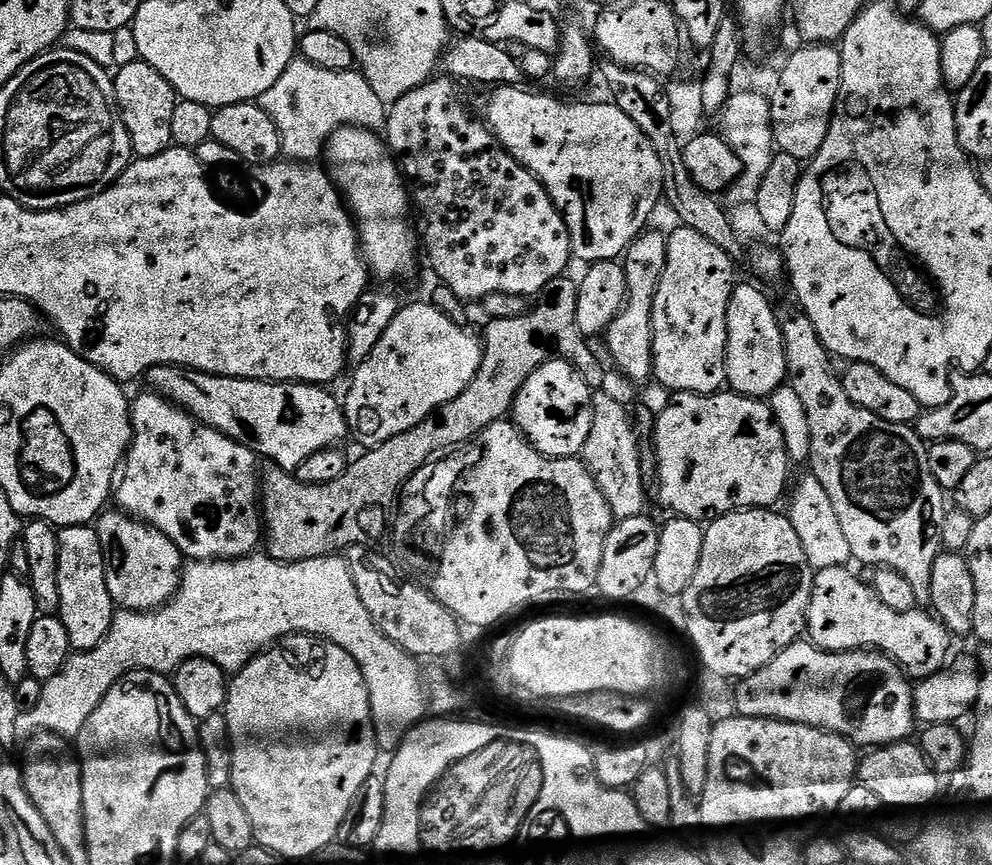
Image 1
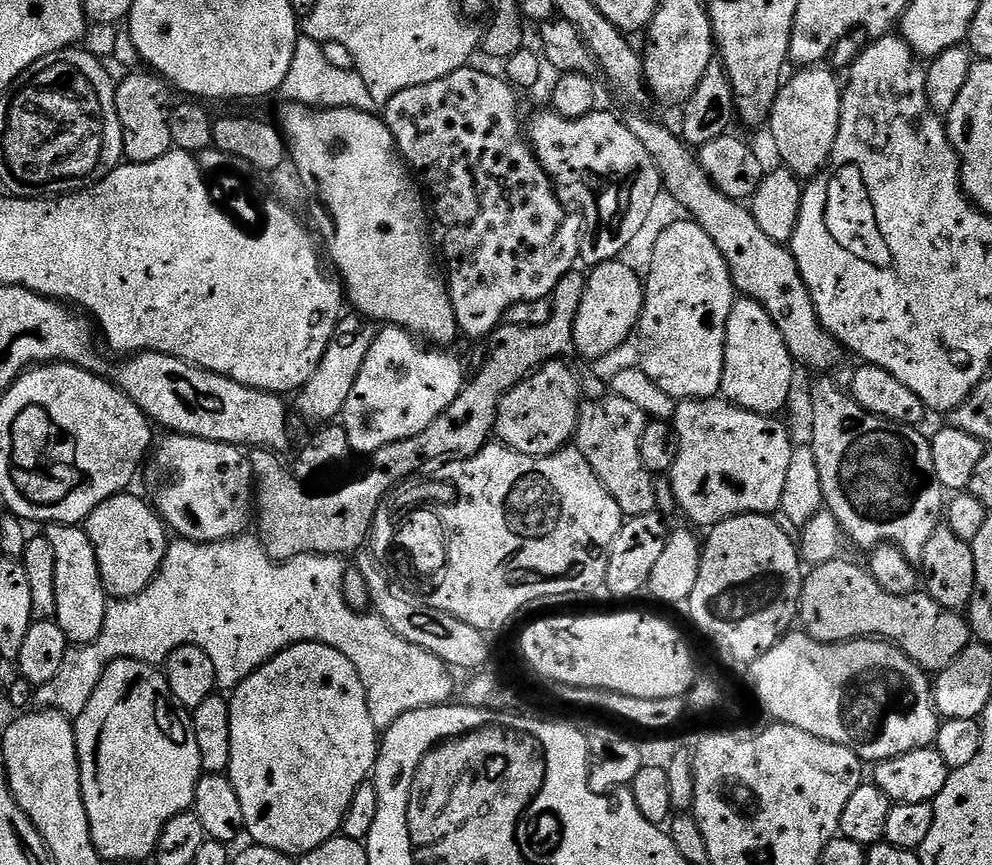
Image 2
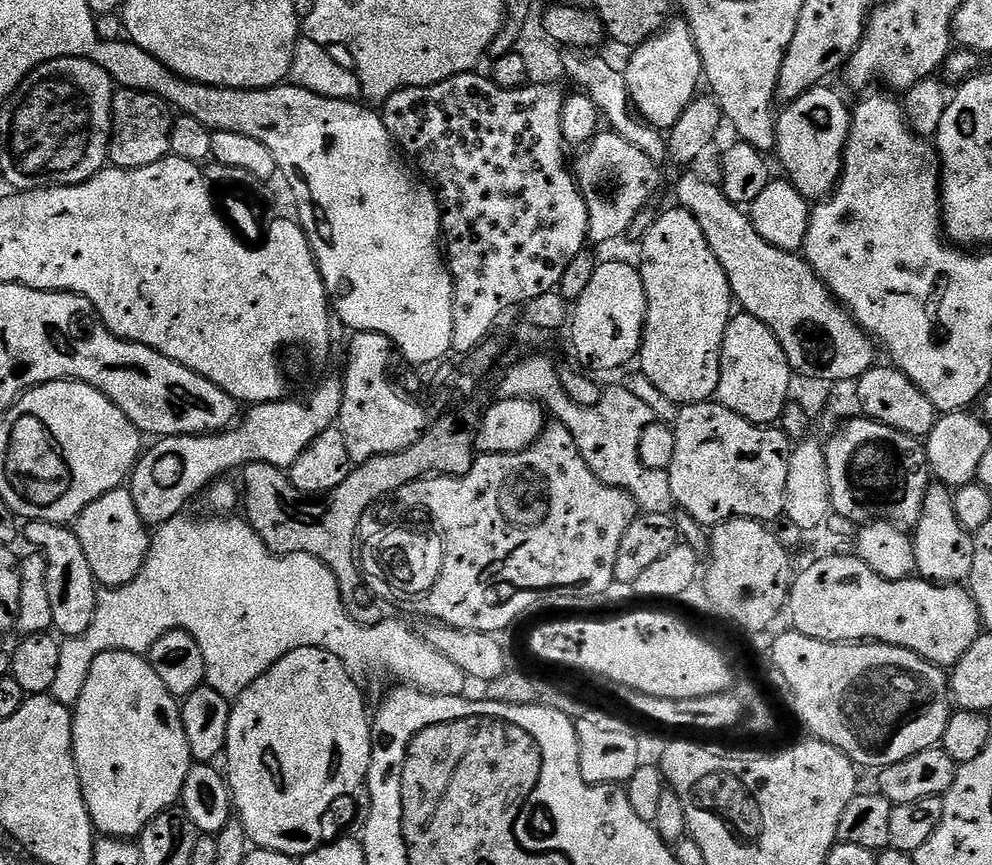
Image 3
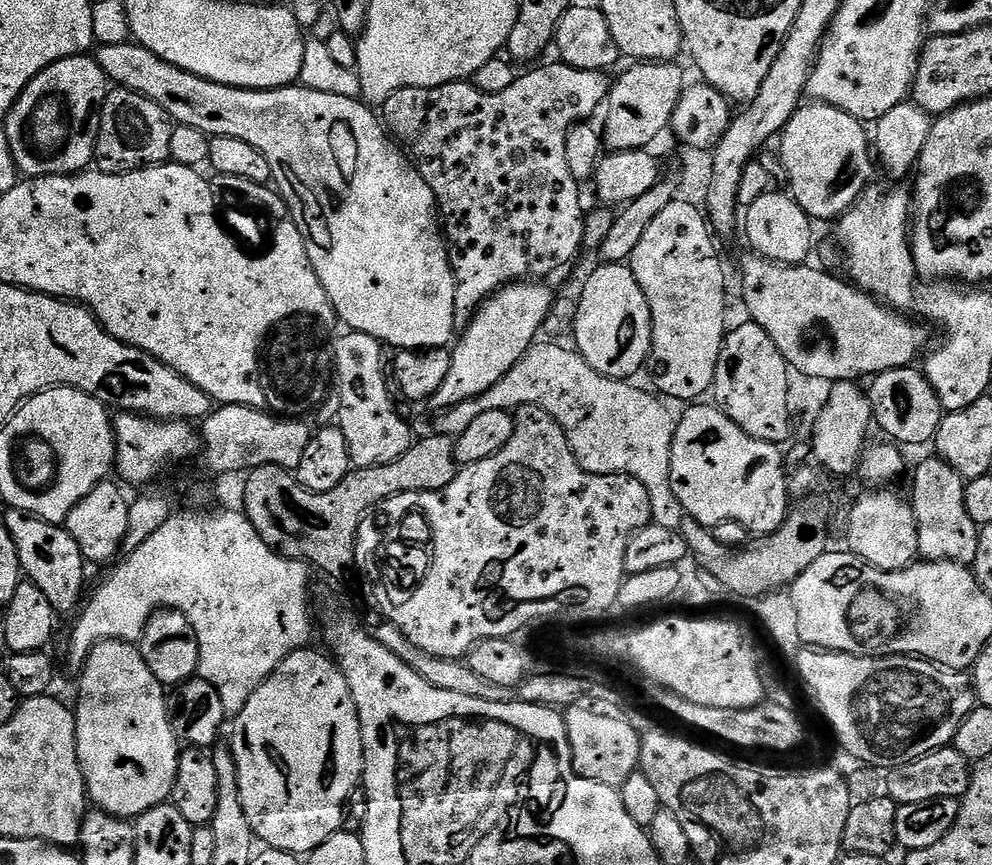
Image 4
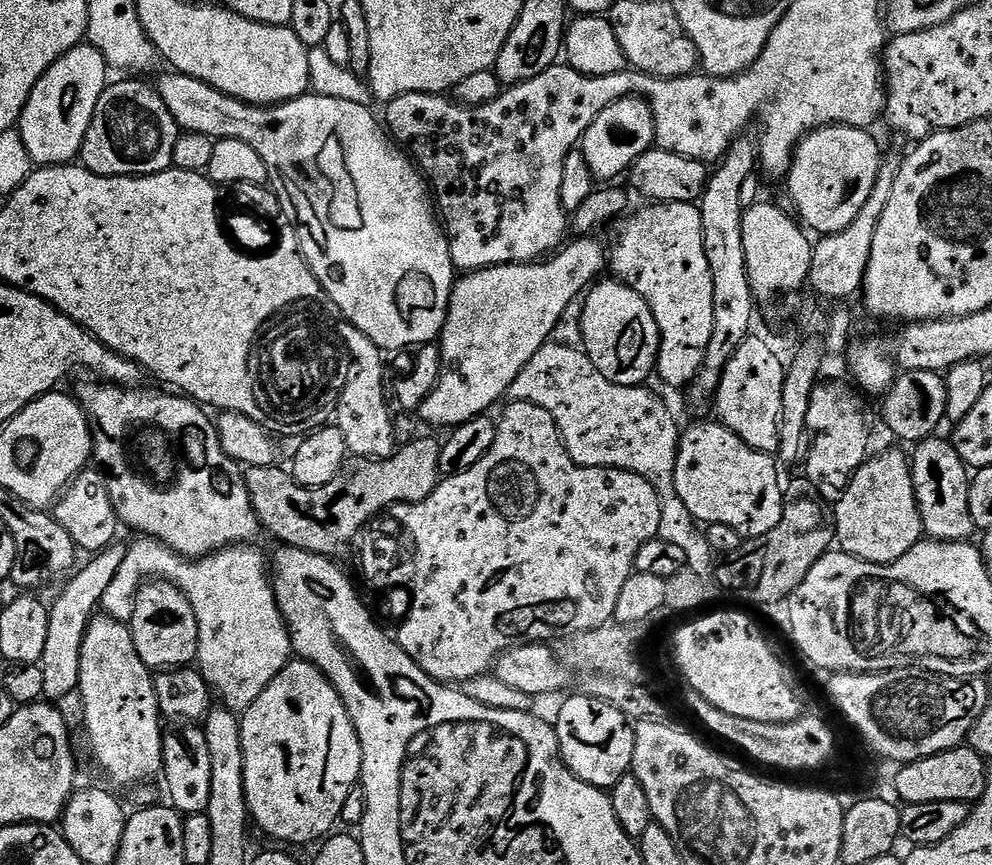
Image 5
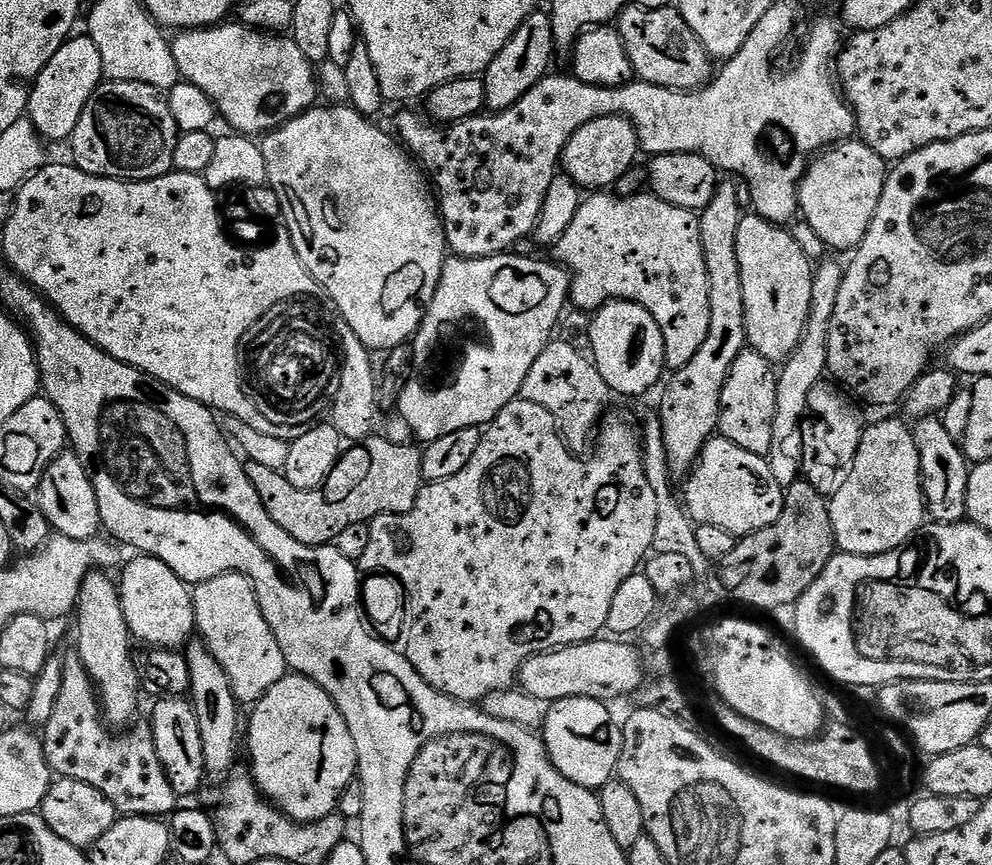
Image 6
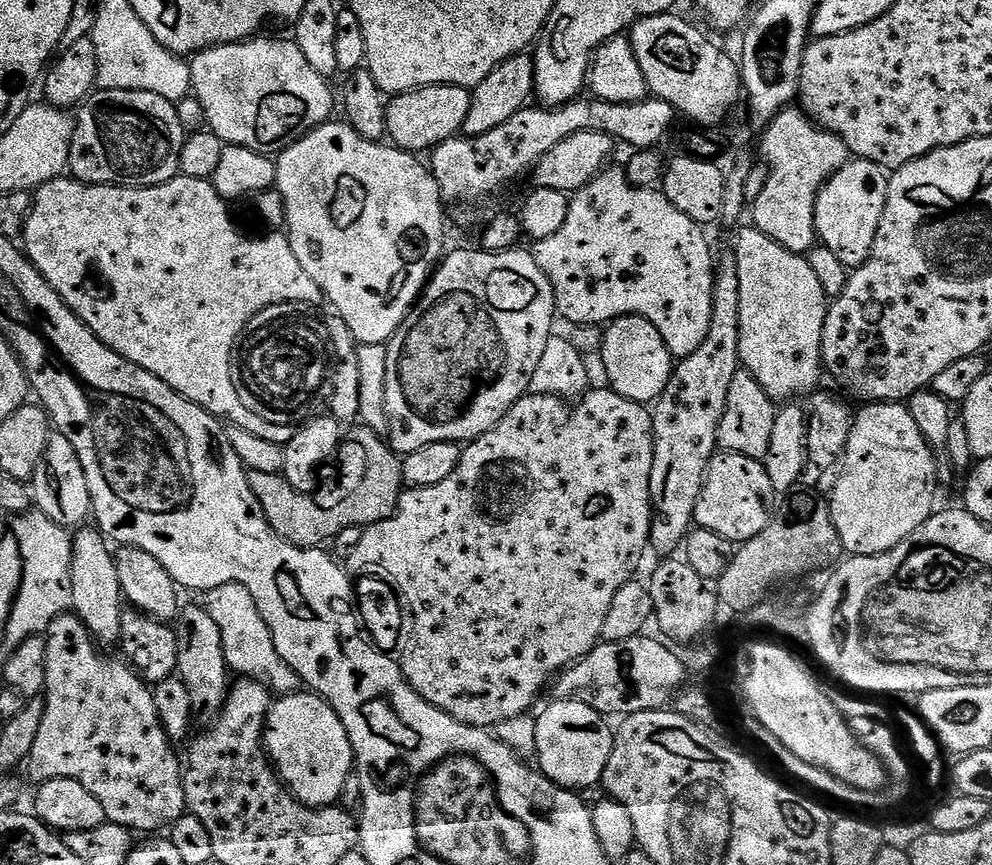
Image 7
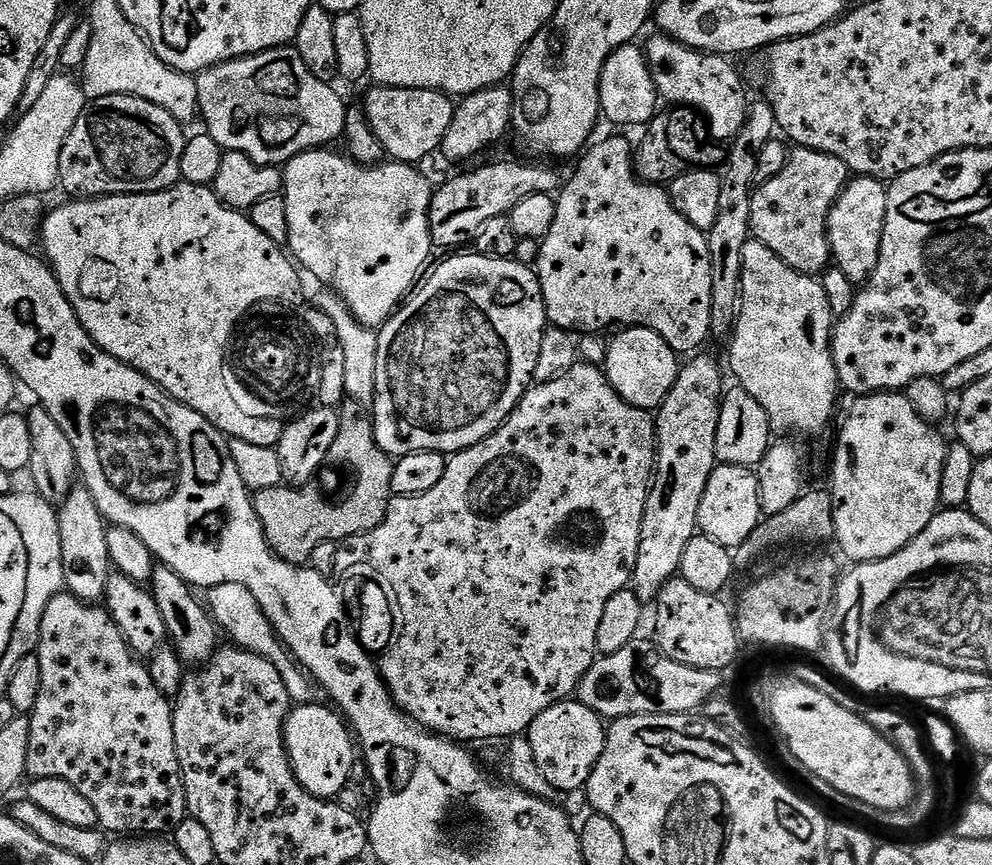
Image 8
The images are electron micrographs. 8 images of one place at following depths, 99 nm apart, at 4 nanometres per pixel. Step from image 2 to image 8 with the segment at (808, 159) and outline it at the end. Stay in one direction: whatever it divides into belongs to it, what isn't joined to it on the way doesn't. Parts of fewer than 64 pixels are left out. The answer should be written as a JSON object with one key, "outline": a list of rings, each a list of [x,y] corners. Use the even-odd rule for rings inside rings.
{"outline":[[[856,176],[832,207],[828,219],[828,241],[832,247],[832,260],[840,267],[840,272],[855,286],[863,286],[874,274],[878,266],[878,256],[882,250],[882,234],[886,226],[886,206],[888,190],[883,180],[872,176]]]}

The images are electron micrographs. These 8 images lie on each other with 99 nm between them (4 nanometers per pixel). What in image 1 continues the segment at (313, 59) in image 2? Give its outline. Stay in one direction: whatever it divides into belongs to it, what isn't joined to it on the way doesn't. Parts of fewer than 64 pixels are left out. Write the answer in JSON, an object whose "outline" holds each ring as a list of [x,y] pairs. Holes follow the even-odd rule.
{"outline":[[[293,58],[282,70],[282,78],[260,96],[258,103],[274,118],[280,150],[288,162],[319,161],[328,137],[338,128],[351,126],[379,133],[388,122],[388,108],[359,70],[322,70],[303,58]]]}

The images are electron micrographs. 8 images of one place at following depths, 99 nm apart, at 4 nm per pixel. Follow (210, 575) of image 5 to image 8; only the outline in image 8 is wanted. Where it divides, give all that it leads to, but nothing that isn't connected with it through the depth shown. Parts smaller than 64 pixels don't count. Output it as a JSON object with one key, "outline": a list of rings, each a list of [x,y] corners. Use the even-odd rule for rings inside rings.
{"outline":[[[226,582],[222,586],[207,589],[206,607],[216,622],[221,633],[229,636],[231,643],[237,648],[258,654],[266,658],[282,674],[282,682],[286,682],[286,690],[290,694],[293,705],[317,703],[317,687],[313,684],[307,672],[296,663],[291,652],[284,647],[281,639],[272,628],[272,623],[266,618],[262,606],[258,606],[258,598],[246,590],[246,586],[238,586],[234,582]]]}

